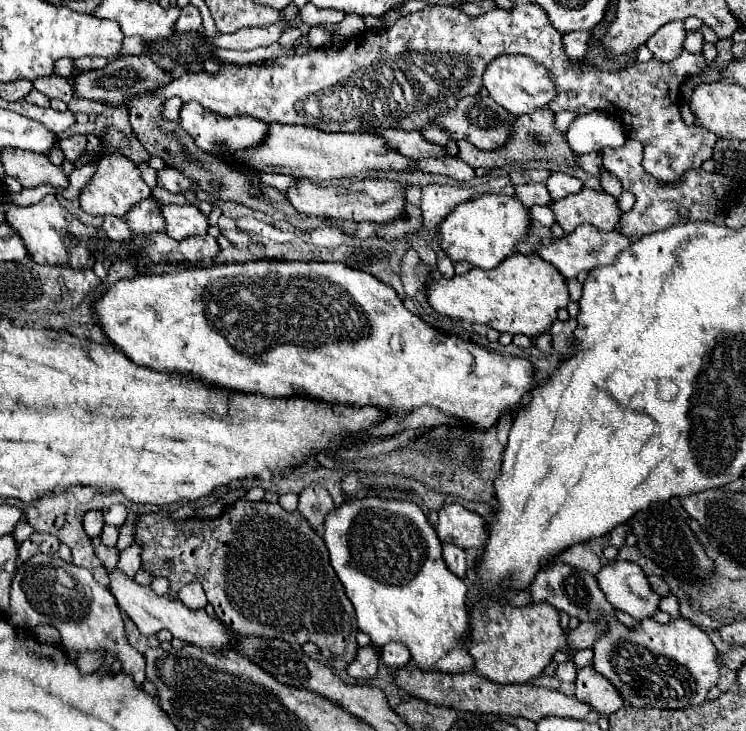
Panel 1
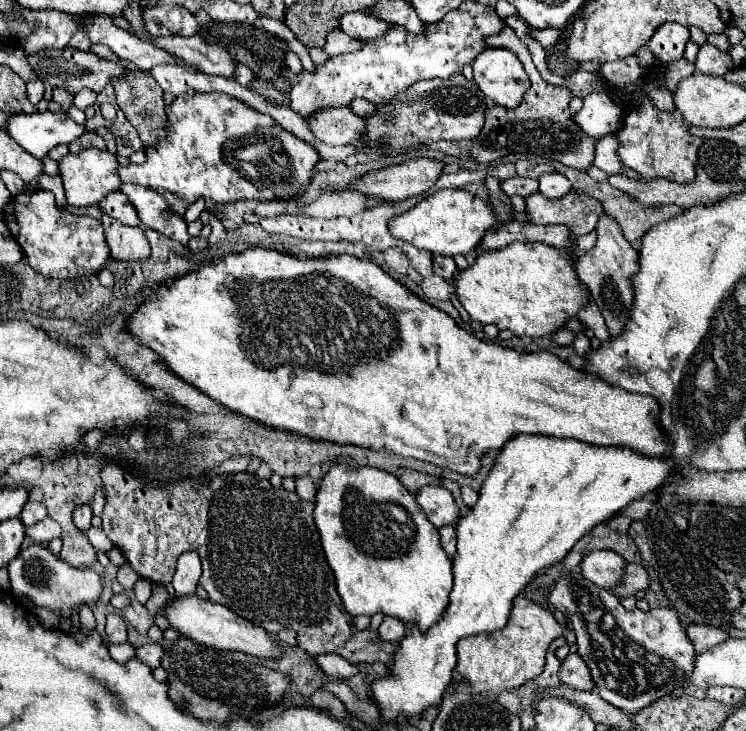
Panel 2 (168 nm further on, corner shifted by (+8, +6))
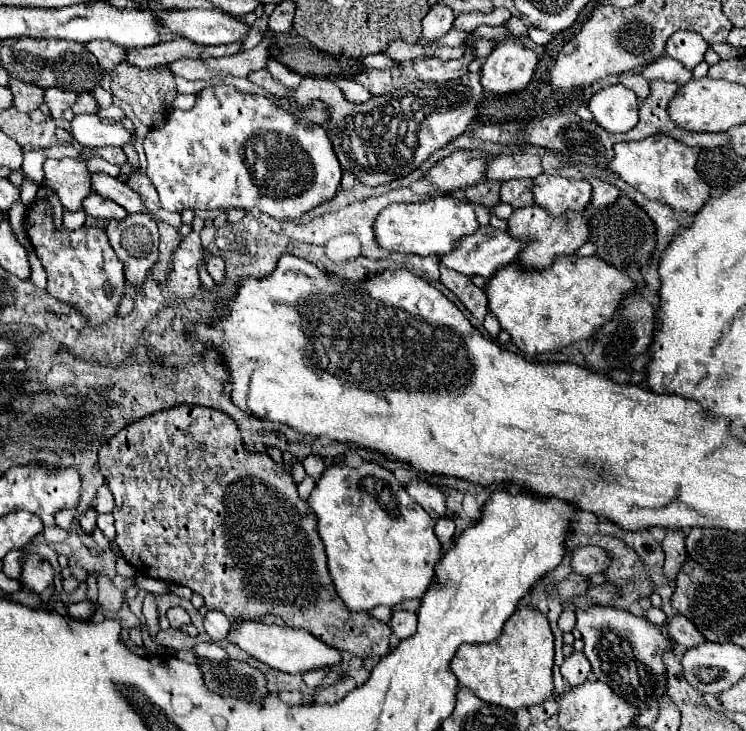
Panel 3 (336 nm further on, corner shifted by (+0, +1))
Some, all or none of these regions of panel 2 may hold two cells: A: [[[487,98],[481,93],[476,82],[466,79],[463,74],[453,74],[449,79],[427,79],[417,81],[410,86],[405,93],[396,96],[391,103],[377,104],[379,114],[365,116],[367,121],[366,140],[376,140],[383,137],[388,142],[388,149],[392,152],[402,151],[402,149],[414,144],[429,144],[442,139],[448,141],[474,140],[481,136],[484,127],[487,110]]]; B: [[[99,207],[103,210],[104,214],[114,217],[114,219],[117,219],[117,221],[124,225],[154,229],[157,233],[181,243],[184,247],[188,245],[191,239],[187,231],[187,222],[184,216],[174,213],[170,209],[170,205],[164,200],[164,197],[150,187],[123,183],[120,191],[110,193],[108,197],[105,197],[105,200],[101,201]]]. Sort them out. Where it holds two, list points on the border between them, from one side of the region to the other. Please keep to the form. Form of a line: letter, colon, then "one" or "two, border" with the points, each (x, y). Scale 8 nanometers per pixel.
A: one
B: two, border (119, 191), (133, 205), (142, 225)

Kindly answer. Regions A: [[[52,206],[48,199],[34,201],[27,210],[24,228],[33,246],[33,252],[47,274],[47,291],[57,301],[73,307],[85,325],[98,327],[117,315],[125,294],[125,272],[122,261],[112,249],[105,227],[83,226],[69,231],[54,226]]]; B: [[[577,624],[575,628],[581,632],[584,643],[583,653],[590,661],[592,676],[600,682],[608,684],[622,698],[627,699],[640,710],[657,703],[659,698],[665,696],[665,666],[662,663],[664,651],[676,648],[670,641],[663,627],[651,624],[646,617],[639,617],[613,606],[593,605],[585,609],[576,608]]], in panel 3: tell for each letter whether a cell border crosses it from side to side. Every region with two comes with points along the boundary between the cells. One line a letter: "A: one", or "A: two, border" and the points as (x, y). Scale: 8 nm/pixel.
A: one
B: one

